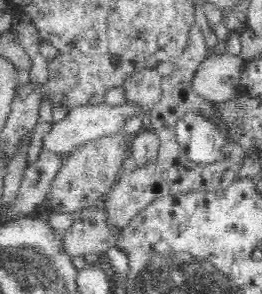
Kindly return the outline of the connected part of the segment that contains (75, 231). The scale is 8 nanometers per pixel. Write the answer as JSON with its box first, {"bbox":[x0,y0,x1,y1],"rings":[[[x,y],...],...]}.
{"bbox":[62,208,119,257],"rings":[[[83,208],[77,214],[69,229],[62,235],[63,248],[73,257],[97,253],[104,255],[114,246],[119,231],[112,231],[105,223],[104,208]]]}

